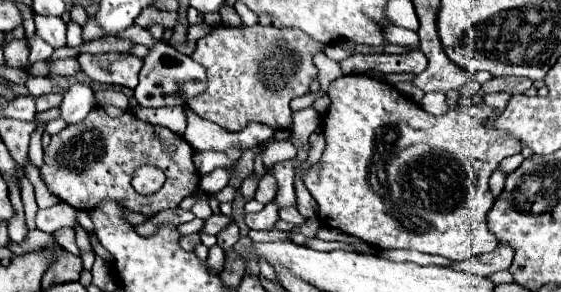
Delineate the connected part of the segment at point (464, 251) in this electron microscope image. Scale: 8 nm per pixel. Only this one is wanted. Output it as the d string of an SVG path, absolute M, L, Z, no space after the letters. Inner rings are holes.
M355 74L333 80L327 96L331 98L331 108L323 118L327 146L319 164L303 178L307 190L319 204L319 220L323 226L337 228L381 250L411 248L439 254L453 262L495 250L499 242L487 230L485 220L493 206L489 178L503 158L521 152L521 144L511 134L483 130L481 120L495 116L497 112L493 108L505 108L511 94L487 94L481 106L457 106L447 114L431 116L419 104L401 96L391 84ZM477 182L481 182L479 196L475 194Z

